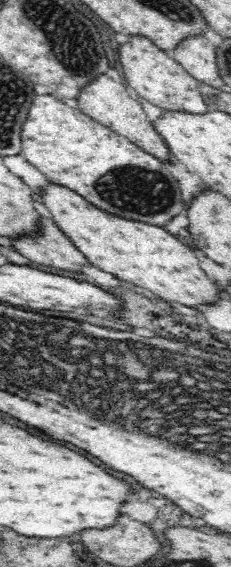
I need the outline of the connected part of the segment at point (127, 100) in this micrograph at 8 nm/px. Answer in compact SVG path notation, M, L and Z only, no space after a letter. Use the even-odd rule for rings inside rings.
M115 74L99 76L89 86L85 86L81 90L79 98L77 98L77 106L87 116L128 138L129 142L136 144L161 162L173 162L174 156L171 153L171 147L167 145L162 134L159 134L159 131L155 129L155 123L151 122L151 119L147 116L140 100L132 94L124 81L118 79Z

